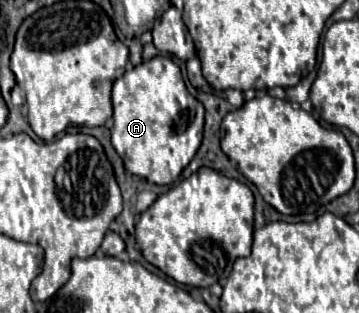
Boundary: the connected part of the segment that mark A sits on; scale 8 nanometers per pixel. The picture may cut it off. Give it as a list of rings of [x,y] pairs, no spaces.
[[[168,56],[134,66],[112,87],[111,142],[126,170],[158,186],[172,184],[190,164],[202,142],[205,108],[188,94],[180,68]]]

